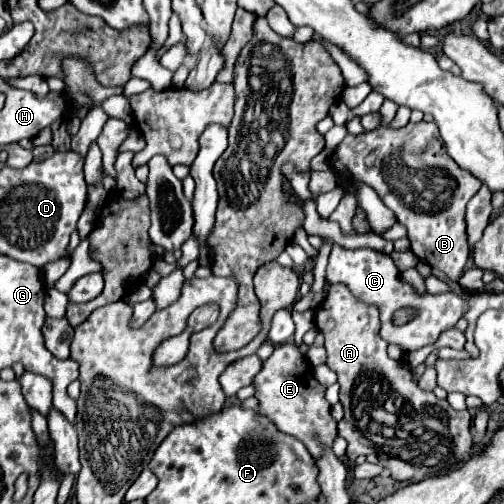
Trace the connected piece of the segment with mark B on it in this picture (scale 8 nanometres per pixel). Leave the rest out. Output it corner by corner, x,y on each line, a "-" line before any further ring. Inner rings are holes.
434,121
408,123
402,129
380,127
360,135
348,133
334,149
332,169
354,197
356,183
368,185
378,193
382,203
394,211
398,223
406,227
410,249
418,259
438,267
452,281
462,277
472,251
466,239
466,205
482,183
460,169
444,151
-
406,193
410,193
410,205
404,203

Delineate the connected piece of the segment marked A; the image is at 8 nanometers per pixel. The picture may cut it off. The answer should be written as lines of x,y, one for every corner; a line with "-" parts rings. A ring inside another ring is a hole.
332,285
328,297
316,309
316,329
324,333
326,341
326,365
338,373
340,403
344,405
344,419
338,423
338,435
348,441
346,457
354,463
360,455
374,453
382,467
398,481
422,481
430,475
430,463
448,469
450,461
464,461
472,451
470,413
456,411
448,401
440,401
434,393
422,391
414,381
412,373
402,361
394,361
386,353
386,341
380,337
380,313
376,305
358,301
346,285

